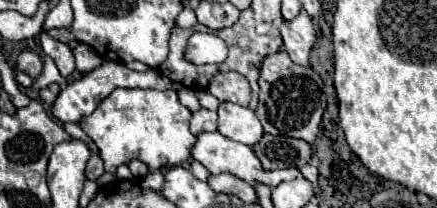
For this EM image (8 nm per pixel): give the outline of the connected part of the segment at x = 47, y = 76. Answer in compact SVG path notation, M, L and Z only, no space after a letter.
M45 56L45 68L43 68L43 72L41 72L41 76L37 76L35 80L33 80L33 90L41 90L41 88L47 88L49 84L53 84L53 82L65 82L65 78L61 78L61 74L57 72L57 66L53 64L53 60L49 58L49 56Z

